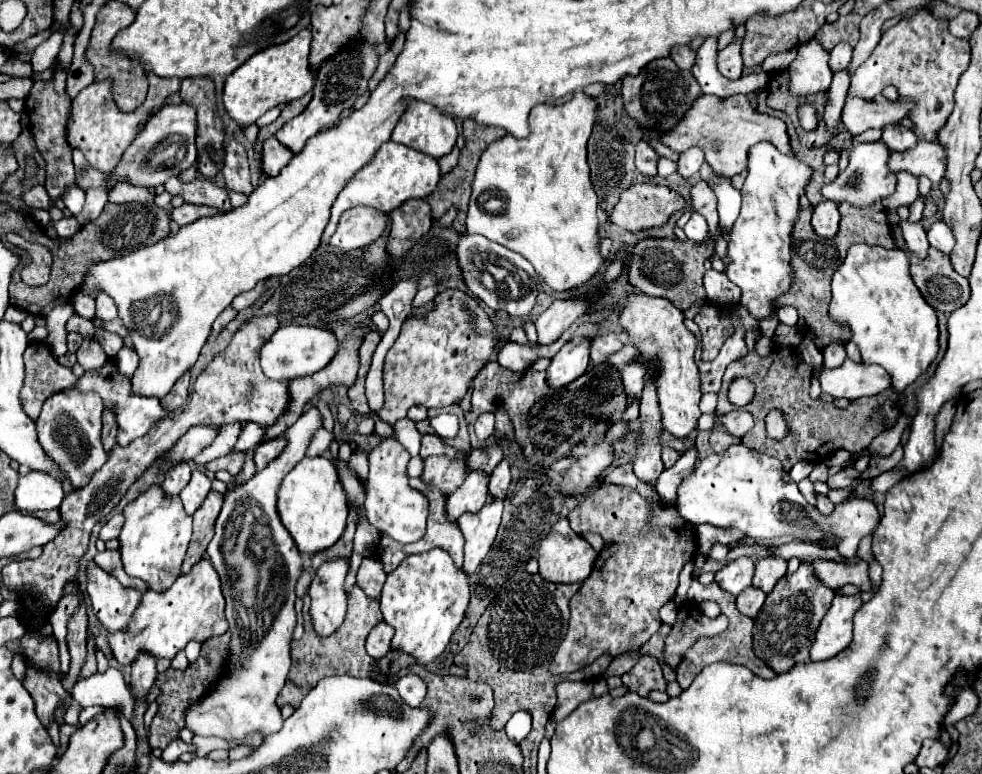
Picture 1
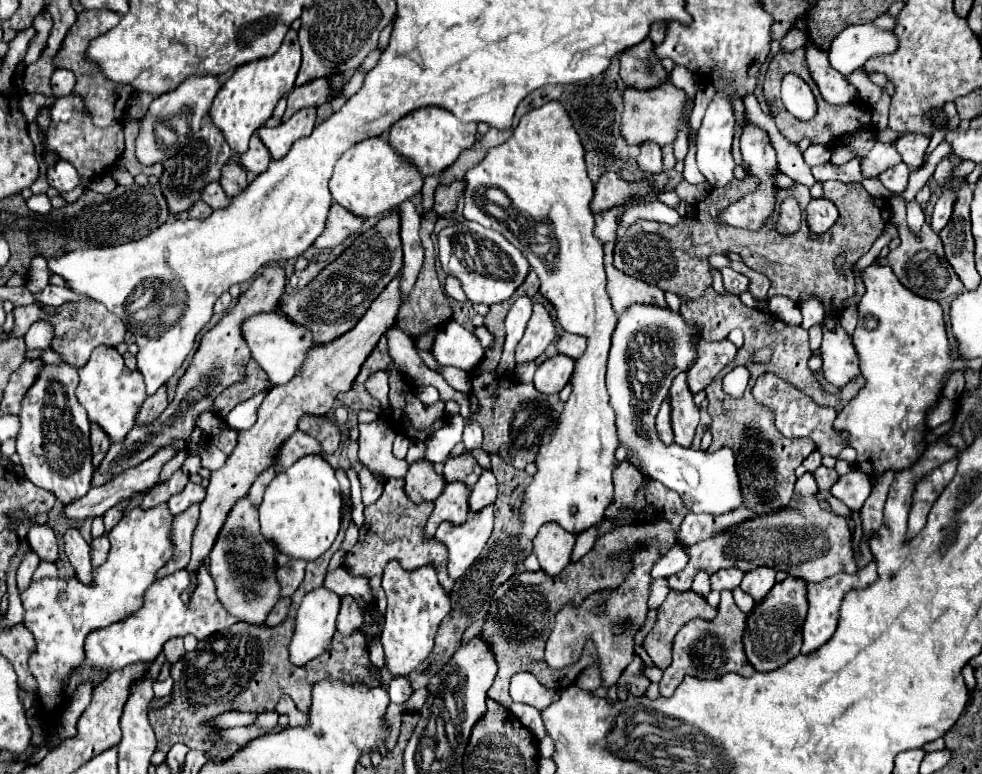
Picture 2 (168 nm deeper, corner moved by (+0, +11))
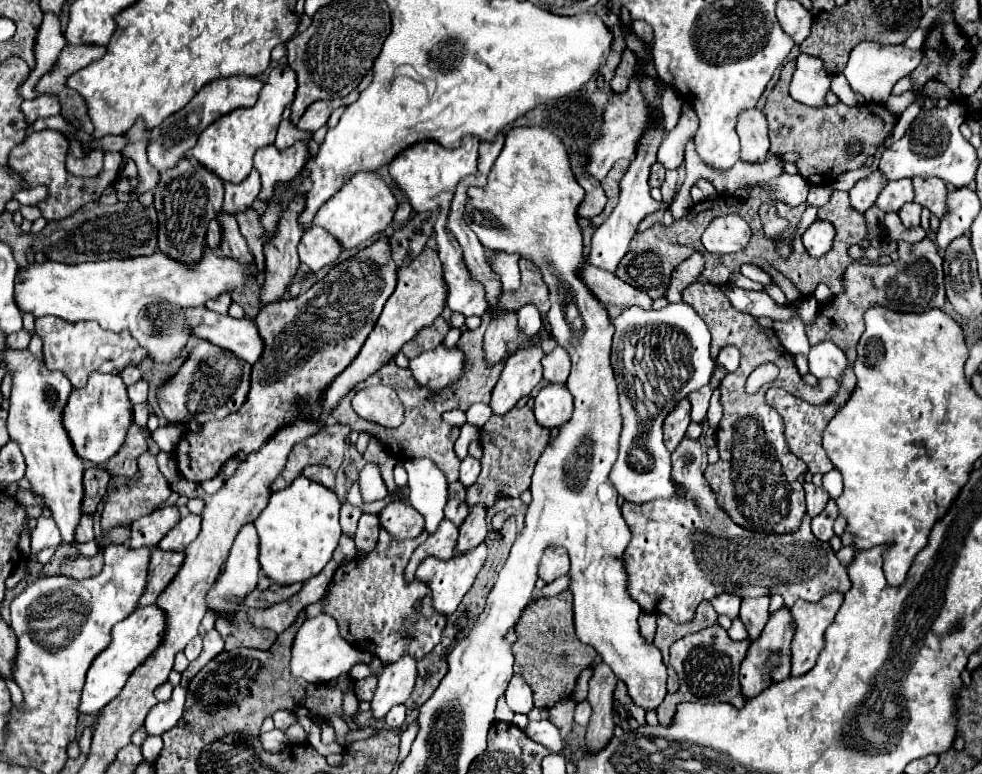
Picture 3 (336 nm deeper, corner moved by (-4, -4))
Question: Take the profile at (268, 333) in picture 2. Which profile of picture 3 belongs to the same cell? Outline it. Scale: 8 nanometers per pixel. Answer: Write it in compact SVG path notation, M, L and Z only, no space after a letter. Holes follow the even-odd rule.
M192 307L186 311L186 325L192 337L216 343L248 363L256 363L262 355L264 345L254 321L216 315L206 307Z

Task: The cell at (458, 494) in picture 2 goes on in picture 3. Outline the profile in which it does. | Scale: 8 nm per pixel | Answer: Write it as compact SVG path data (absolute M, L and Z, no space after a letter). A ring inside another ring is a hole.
M444 519L434 531L434 535L428 535L428 539L420 543L416 551L412 553L406 565L406 581L408 583L414 581L414 571L428 555L436 555L436 559L452 559L454 549L456 549L456 539L458 539L458 527Z

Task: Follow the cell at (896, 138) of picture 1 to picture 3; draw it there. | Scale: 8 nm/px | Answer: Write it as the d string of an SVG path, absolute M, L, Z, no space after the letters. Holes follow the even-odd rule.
M912 179L914 181L914 191L916 197L914 201L920 203L922 207L928 207L932 211L932 215L936 215L938 219L942 219L948 213L948 205L946 205L946 183L942 179Z

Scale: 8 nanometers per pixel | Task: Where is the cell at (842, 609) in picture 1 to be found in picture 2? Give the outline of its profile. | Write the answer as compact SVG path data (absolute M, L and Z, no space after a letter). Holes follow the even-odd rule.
M870 564L866 568L862 568L856 574L836 574L830 576L828 580L822 580L818 584L810 582L808 584L808 602L810 602L810 610L804 622L804 644L802 644L802 654L810 654L816 648L824 646L830 638L832 632L836 632L836 624L838 624L838 616L840 616L840 604L842 604L842 596L846 596L846 592L852 592L856 588L866 588L868 584L878 580L878 572L876 572L876 564Z

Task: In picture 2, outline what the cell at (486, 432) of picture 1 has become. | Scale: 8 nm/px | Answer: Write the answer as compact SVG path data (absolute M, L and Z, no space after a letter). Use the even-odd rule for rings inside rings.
M470 420L466 424L466 428L464 428L464 440L462 442L464 442L466 450L482 446L482 428L480 428L480 424L476 424L474 420Z

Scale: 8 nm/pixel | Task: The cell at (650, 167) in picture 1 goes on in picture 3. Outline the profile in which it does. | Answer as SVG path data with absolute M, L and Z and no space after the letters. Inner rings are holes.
M654 163L650 169L650 187L660 187L664 183L664 173L666 169L660 163Z

